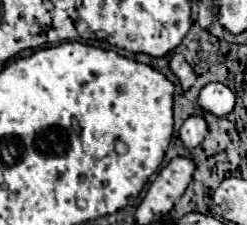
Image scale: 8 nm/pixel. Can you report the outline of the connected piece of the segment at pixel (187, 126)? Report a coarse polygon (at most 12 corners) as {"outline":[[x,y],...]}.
{"outline":[[188,117],[180,129],[186,147],[198,147],[208,131],[204,117]]}

